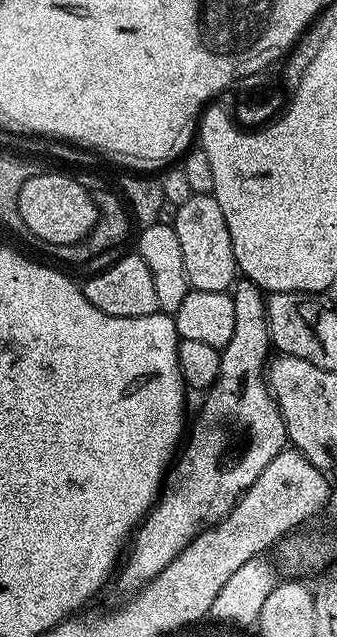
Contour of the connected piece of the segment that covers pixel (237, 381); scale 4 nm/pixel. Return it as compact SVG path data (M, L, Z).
M240 279L231 295L234 299L234 335L230 335L230 343L220 350L220 374L216 384L207 390L204 414L193 429L191 426L186 448L168 471L156 504L140 522L119 566L115 581L124 595L140 592L205 527L219 524L258 475L266 471L270 459L289 444L286 423L268 390L266 366L270 360L268 349L273 348L273 343L268 334L265 294L254 282Z

